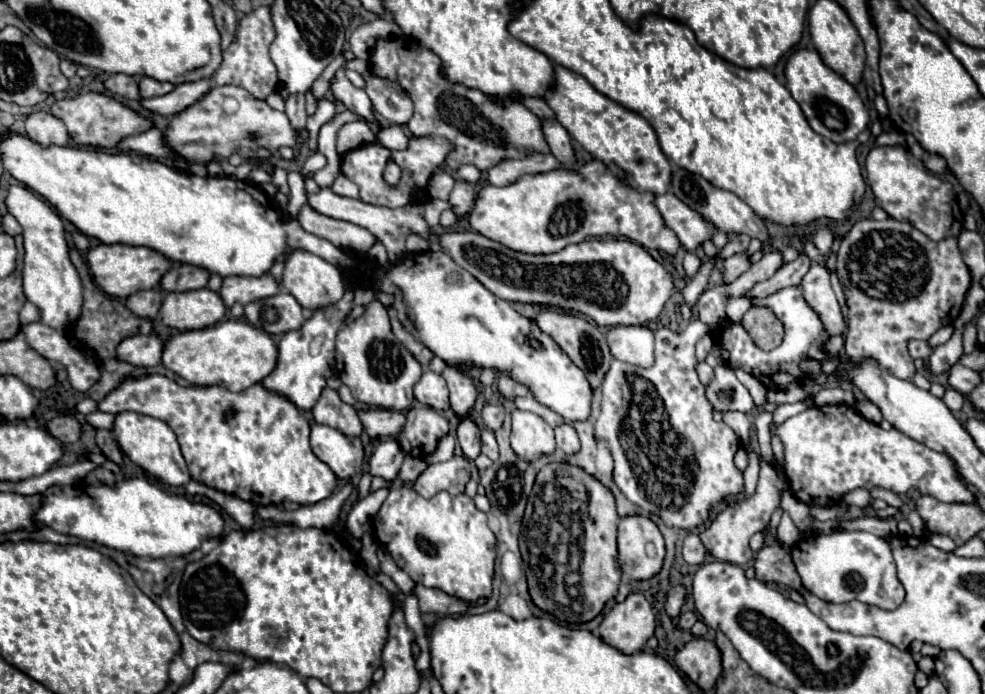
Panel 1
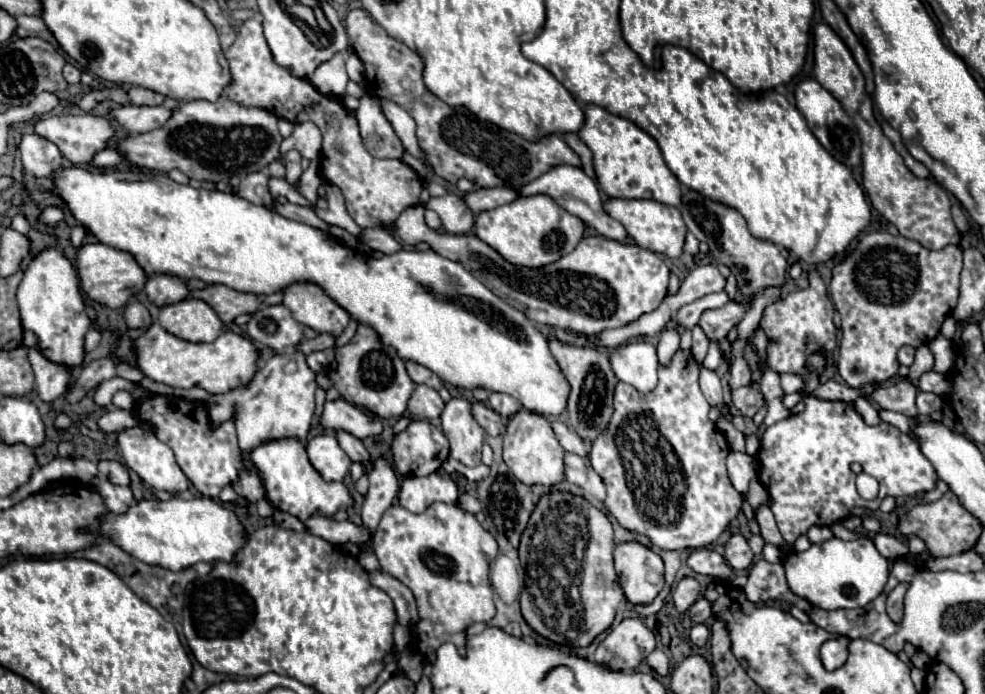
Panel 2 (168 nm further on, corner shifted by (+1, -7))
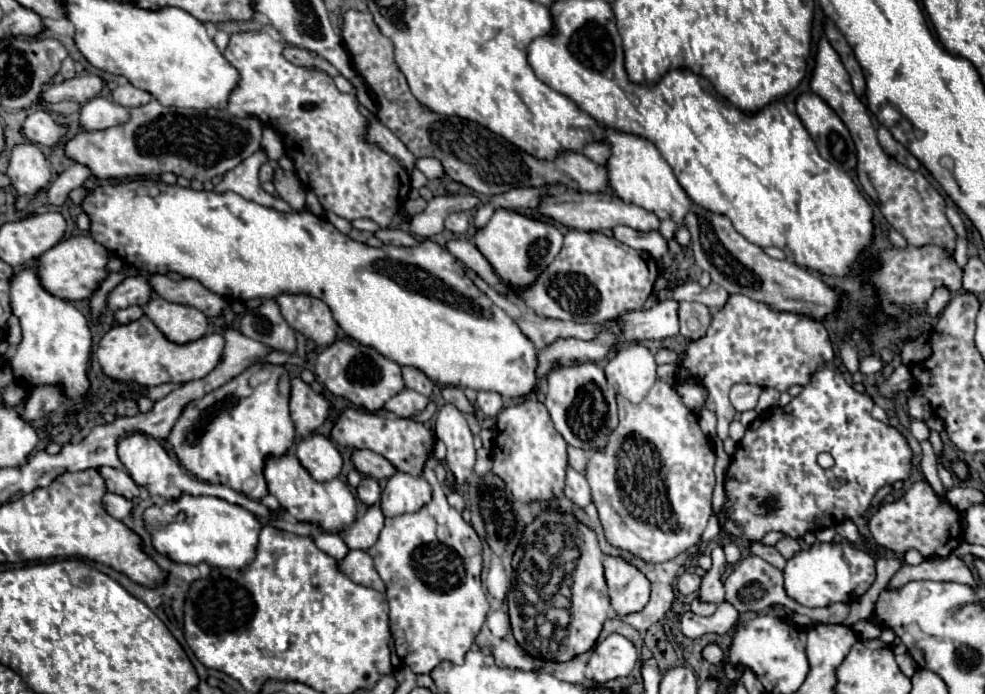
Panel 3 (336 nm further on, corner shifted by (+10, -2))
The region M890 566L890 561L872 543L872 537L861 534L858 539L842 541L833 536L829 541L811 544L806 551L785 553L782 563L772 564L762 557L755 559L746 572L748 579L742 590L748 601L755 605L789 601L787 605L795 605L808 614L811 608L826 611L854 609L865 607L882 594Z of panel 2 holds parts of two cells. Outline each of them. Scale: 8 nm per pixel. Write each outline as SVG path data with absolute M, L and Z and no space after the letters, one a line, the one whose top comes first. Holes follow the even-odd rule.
M861 534L858 539L842 541L833 536L829 541L819 544L811 544L811 547L803 552L794 550L785 553L783 567L787 579L787 584L795 595L805 599L812 605L812 608L819 608L826 611L837 609L854 609L865 607L871 603L879 594L882 594L887 584L891 563L885 559L872 543L872 537Z
M759 557L746 573L748 579L742 590L751 603L764 606L779 604L775 601L789 601L787 605L795 605L808 614L811 612L812 605L791 591L782 563L772 564Z

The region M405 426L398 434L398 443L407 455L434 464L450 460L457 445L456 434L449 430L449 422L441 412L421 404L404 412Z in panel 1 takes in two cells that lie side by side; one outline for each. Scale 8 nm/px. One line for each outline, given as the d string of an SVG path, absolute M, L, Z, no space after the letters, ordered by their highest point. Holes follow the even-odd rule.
M414 404L404 413L406 421L398 434L398 443L407 455L425 459L441 438L449 434L449 422L443 413L421 404Z
M449 432L438 442L436 449L426 456L428 464L434 464L445 460L450 460L454 456L454 450L458 447L456 434Z

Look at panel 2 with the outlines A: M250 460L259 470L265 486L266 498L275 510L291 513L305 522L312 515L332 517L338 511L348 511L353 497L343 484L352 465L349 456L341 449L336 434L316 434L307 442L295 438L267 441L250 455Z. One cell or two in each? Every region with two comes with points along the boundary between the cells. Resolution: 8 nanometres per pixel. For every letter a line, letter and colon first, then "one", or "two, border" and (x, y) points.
A: two, border (305, 443), (308, 461), (318, 474), (324, 480), (342, 482)

